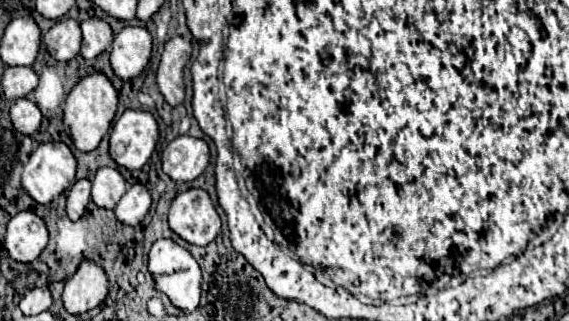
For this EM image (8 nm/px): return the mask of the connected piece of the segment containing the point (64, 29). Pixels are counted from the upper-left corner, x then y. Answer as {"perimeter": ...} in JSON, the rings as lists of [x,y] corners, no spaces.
{"perimeter":[[[63,20],[57,22],[47,34],[45,34],[45,46],[47,52],[59,60],[67,62],[79,54],[81,46],[81,28],[75,20]]]}

